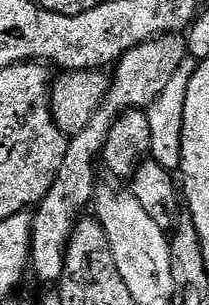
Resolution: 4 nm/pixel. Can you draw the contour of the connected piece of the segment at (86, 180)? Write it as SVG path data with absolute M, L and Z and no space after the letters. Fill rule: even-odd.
M166 35L137 45L123 54L121 60L117 62L112 70L113 77L111 73L105 97L101 100L101 106L95 111L89 126L69 141L51 191L47 191L47 195L32 214L33 235L29 238L31 269L32 272L33 269L37 272L39 280L53 281L53 283L61 280L61 267L65 262L65 244L69 241L75 218L82 212L80 209L84 205L86 208L92 202L95 188L93 179L97 175L93 170L93 163L98 160L107 131L121 114L129 109L145 109L158 99L160 92L175 75L179 63L183 63L185 58L187 58L186 38L181 35Z

